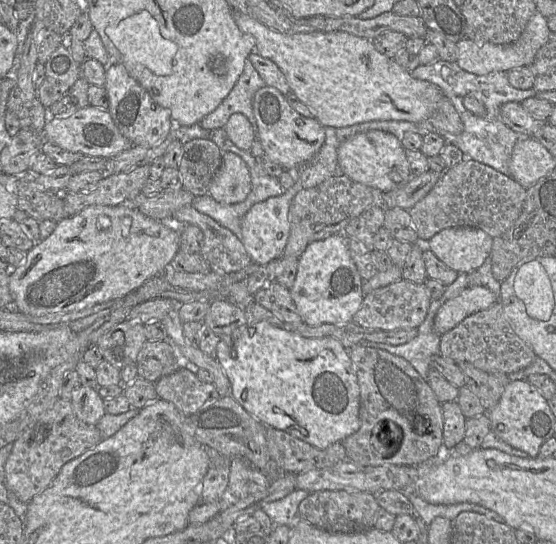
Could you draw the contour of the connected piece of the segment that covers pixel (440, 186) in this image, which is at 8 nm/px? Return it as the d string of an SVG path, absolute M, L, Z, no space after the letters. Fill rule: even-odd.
M466 157L459 164L446 169L432 190L409 209L409 214L422 242L452 227L479 228L496 238L515 224L523 211L525 200L526 189L512 177Z

